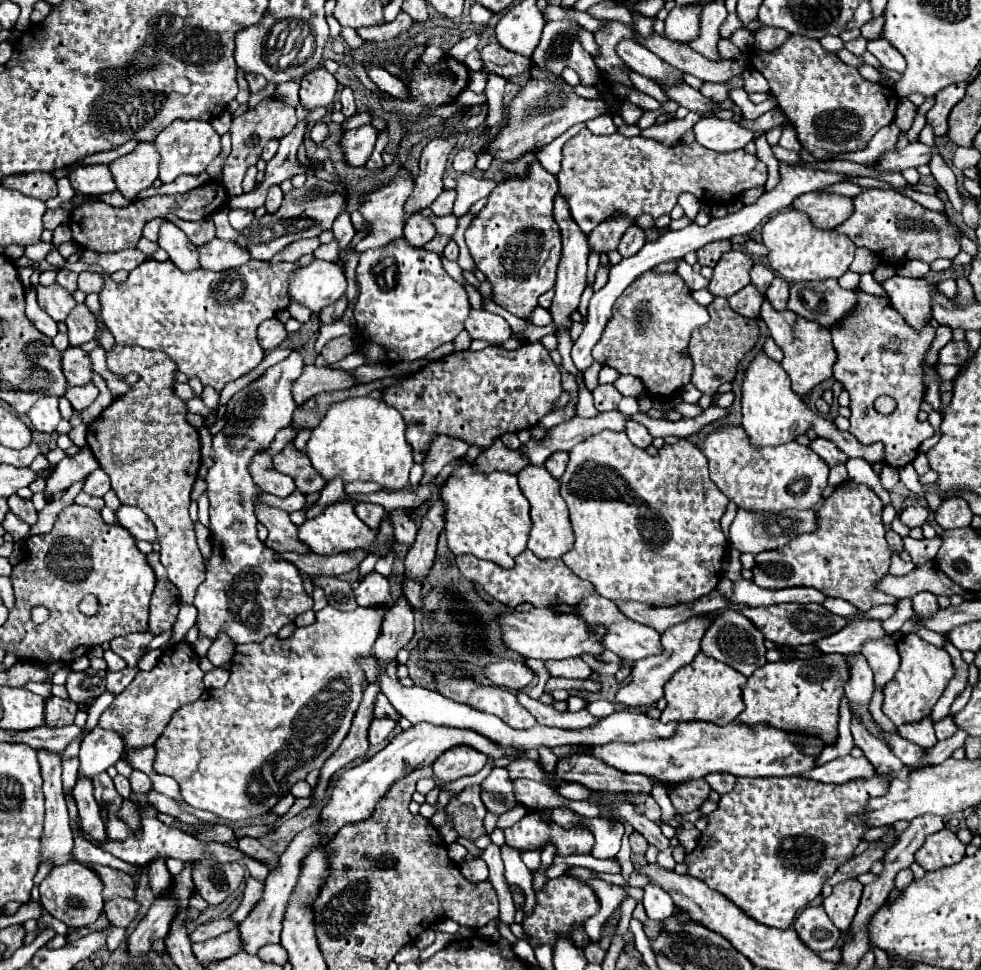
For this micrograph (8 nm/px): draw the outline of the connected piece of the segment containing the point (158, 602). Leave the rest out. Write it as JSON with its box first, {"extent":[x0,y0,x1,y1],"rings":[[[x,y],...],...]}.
{"extent":[147,553,179,635],"rings":[[[149,553],[147,555],[147,563],[151,565],[151,569],[157,575],[157,583],[151,595],[151,605],[149,605],[149,623],[147,623],[147,633],[151,635],[161,635],[163,631],[171,629],[171,625],[177,619],[179,613],[179,595],[177,589],[171,585],[171,581],[167,579],[161,561],[159,561],[159,553]]]}

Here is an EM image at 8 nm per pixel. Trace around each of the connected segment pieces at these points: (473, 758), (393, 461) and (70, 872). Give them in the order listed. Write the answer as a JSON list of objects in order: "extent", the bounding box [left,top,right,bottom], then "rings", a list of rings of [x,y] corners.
[{"extent":[433,747,487,783],"rings":[[[453,747],[451,751],[445,751],[435,763],[433,773],[443,783],[451,783],[465,775],[479,773],[487,763],[487,757],[471,747]]]},{"extent":[307,397,413,491],"rings":[[[353,397],[333,403],[313,429],[307,455],[327,481],[333,477],[341,477],[343,481],[375,481],[389,491],[407,487],[413,467],[413,451],[405,441],[405,421],[401,413],[373,397]]]},{"extent":[39,861,103,927],"rings":[[[71,861],[61,867],[53,867],[51,873],[43,879],[39,893],[41,893],[41,905],[59,921],[63,921],[67,927],[83,927],[97,921],[97,917],[103,911],[103,883],[97,877],[95,871],[87,869],[85,865]]]}]

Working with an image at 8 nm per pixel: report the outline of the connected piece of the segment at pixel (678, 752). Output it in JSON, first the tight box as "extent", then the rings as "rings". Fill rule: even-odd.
{"extent":[589,721,815,781],"rings":[[[703,721],[679,723],[679,731],[671,739],[655,743],[605,743],[591,745],[589,755],[623,771],[657,777],[663,781],[703,779],[709,773],[731,773],[737,777],[789,777],[815,767],[815,757],[803,755],[801,747],[791,741],[793,733],[759,723],[745,727],[743,723],[715,725]]]}

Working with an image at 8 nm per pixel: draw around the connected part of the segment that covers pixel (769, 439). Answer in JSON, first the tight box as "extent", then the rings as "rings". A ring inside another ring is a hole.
{"extent":[743,353,885,465],"rings":[[[759,353],[747,373],[745,373],[745,381],[743,381],[743,431],[747,431],[747,437],[751,441],[753,447],[765,447],[765,445],[781,445],[781,443],[789,443],[795,441],[799,435],[805,435],[809,429],[815,431],[817,437],[829,439],[835,445],[839,445],[839,449],[847,455],[847,457],[863,457],[869,463],[883,463],[885,465],[885,453],[883,453],[883,445],[881,443],[873,443],[873,445],[863,445],[859,443],[851,433],[847,431],[839,431],[831,419],[823,419],[817,413],[813,413],[799,395],[795,395],[791,391],[791,381],[787,377],[787,373],[781,369],[781,365],[773,359],[769,359],[765,353]]]}

